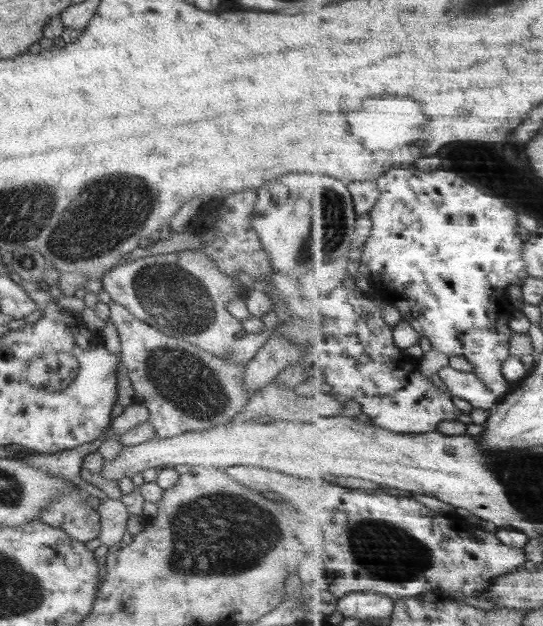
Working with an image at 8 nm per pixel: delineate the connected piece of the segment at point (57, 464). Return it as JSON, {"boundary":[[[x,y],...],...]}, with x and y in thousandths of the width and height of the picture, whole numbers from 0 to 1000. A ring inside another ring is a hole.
{"boundary":[[[201,682],[201,688],[175,701],[171,708],[153,709],[134,717],[125,717],[103,725],[57,725],[53,724],[44,730],[42,736],[50,738],[50,743],[59,743],[68,749],[88,752],[90,756],[122,762],[144,776],[145,781],[169,791],[173,796],[180,796],[184,805],[195,802],[201,794],[179,776],[153,767],[145,759],[153,732],[162,724],[182,720],[190,706],[208,700],[208,685]]]}

